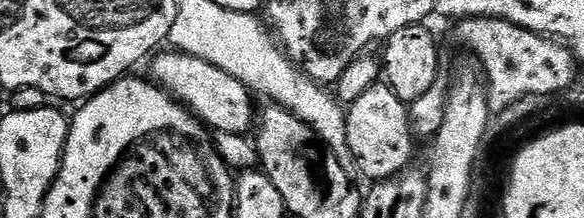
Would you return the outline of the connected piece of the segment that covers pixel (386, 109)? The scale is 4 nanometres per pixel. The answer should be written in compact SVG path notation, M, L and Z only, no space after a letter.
M376 84L373 88L369 88L369 92L364 92L356 102L346 107L350 161L359 165L359 170L365 177L375 178L371 180L390 180L402 175L410 167L407 165L411 162L411 153L414 152L417 142L411 133L408 109L408 103L402 102L385 84Z

